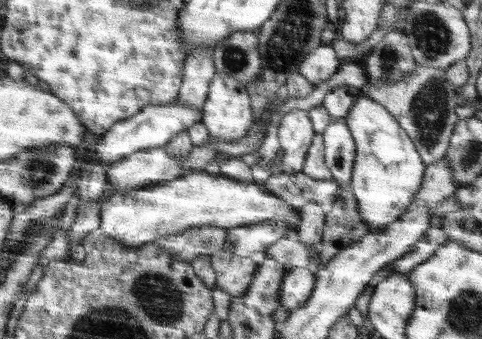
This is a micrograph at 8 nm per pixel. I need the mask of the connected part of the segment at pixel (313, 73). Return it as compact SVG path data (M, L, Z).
M321 44L306 55L298 67L297 71L315 87L328 80L342 64L331 46L332 44Z

